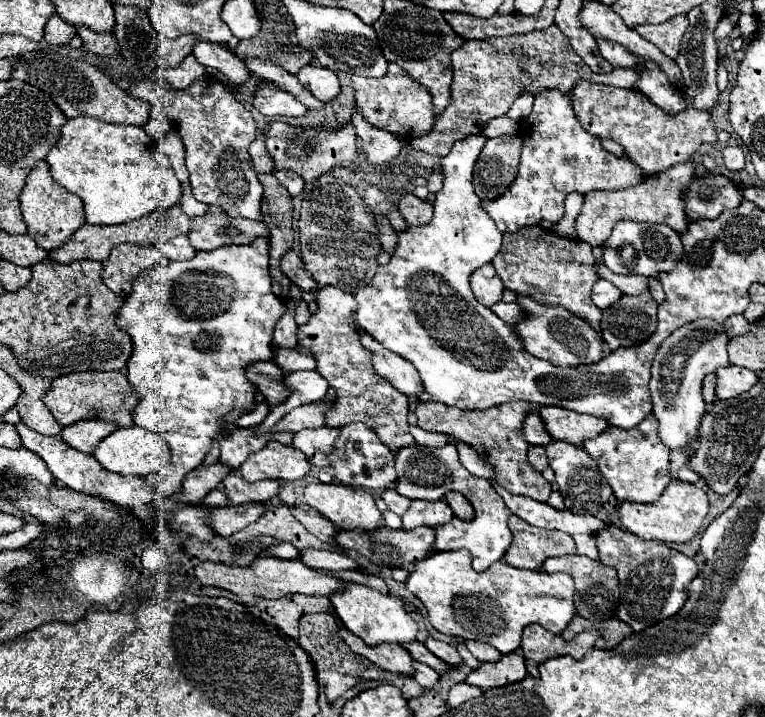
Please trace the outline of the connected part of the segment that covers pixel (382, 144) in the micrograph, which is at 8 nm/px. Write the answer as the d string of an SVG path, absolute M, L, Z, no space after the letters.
M356 107L352 111L352 123L360 137L360 143L364 149L364 159L368 163L388 163L396 155L400 155L400 151L408 145L398 135L394 135L386 129L376 129L370 123L366 123Z

